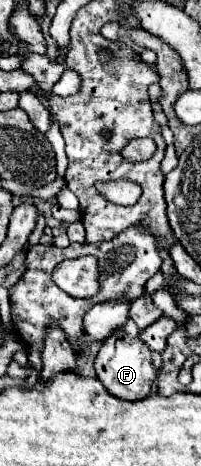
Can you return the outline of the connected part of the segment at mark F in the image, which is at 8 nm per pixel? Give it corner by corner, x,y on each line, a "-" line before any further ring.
124,329
112,331
112,335
108,335
102,341
102,347
94,359
94,369
96,369
96,375
102,381
102,385
112,395
126,399
126,401
138,401
138,399
144,399
146,395
150,395
150,385
156,377
156,371
150,361
150,349
146,347
146,343
140,337
130,337

